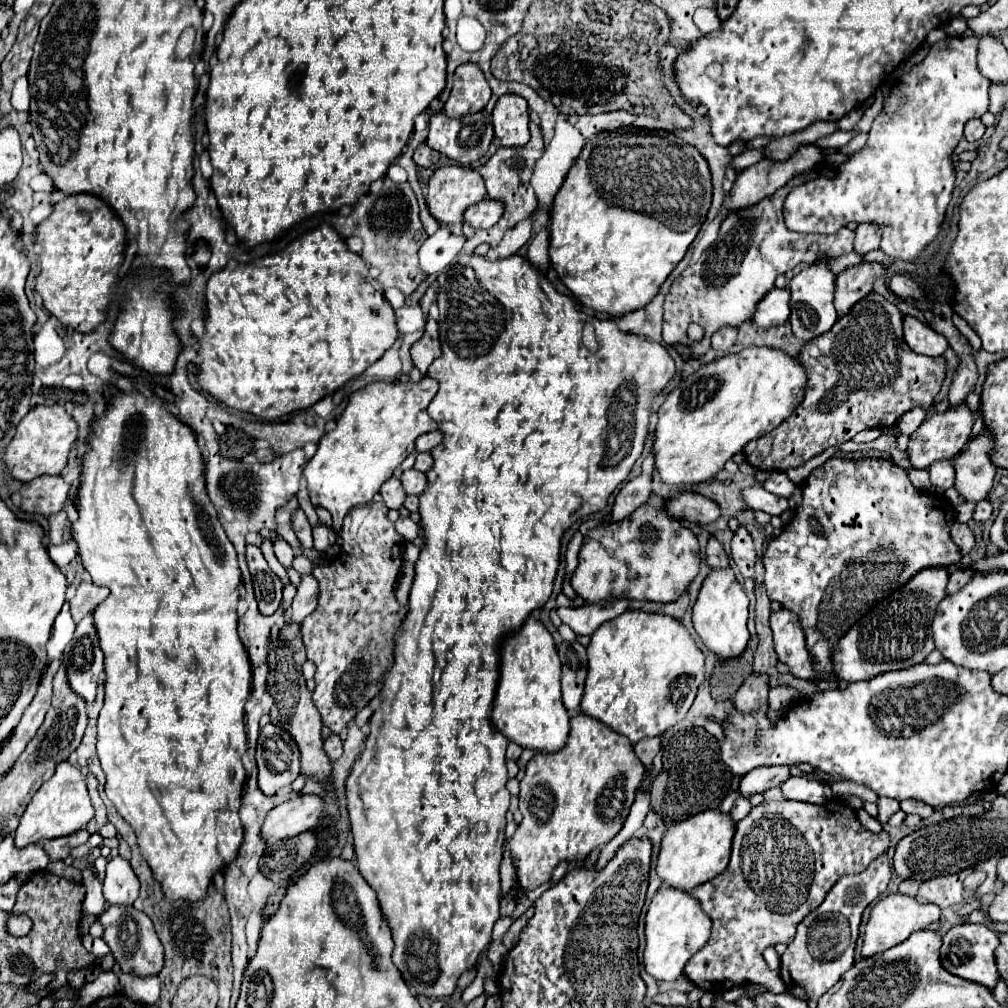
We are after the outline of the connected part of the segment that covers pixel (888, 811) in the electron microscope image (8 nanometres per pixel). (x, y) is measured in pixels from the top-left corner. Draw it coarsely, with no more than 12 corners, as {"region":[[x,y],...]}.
{"region":[[879,797],[881,825],[889,823],[889,817],[899,811],[899,801]]}

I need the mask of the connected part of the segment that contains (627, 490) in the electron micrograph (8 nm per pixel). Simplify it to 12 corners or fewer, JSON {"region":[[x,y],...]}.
{"region":[[651,475],[627,481],[615,497],[611,521],[631,515],[651,495]]}

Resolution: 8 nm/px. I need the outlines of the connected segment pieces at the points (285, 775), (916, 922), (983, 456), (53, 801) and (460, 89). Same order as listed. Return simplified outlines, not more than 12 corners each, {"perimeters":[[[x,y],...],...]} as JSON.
{"perimeters":[[[273,723],[257,741],[259,789],[275,795],[301,773],[295,739]],[[903,893],[871,909],[863,957],[939,921],[937,905]],[[983,429],[955,459],[955,489],[987,499],[997,473],[991,431]],[[69,761],[33,795],[15,845],[71,835],[93,817]],[[475,63],[455,71],[445,113],[461,119],[481,111],[491,87]]]}

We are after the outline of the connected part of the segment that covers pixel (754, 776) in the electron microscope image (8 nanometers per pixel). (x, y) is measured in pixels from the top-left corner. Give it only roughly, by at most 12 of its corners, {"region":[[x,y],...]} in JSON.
{"region":[[787,765],[749,771],[739,785],[743,797],[779,787],[791,777]]}

